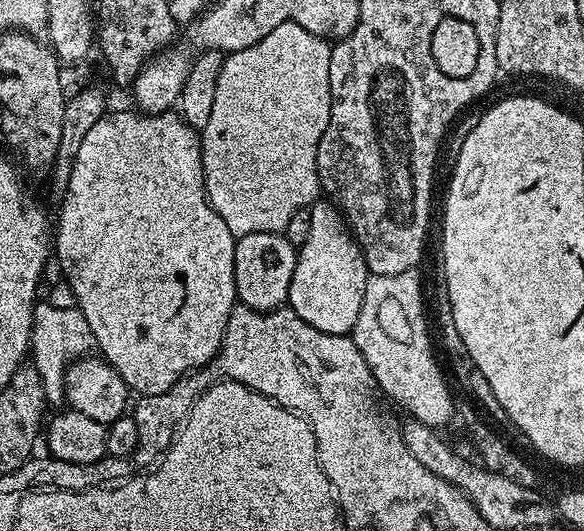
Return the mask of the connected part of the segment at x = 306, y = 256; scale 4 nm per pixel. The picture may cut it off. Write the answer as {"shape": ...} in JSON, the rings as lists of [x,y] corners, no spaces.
{"shape":[[[318,201],[309,212],[311,230],[297,252],[287,303],[315,329],[327,334],[349,335],[359,317],[359,309],[363,309],[367,281],[371,278],[367,261],[336,203]]]}

